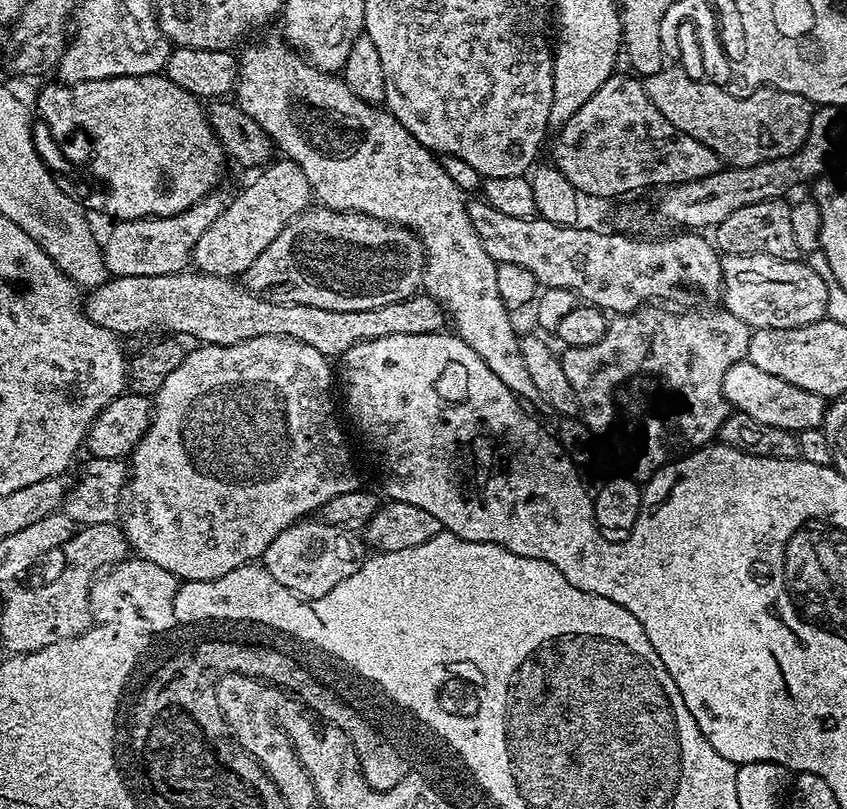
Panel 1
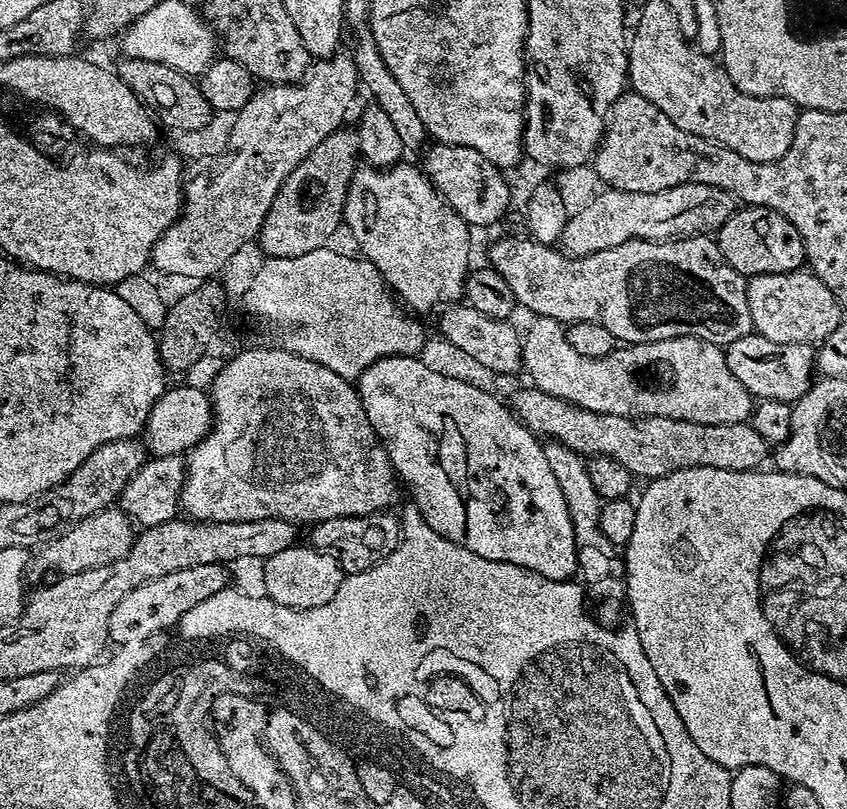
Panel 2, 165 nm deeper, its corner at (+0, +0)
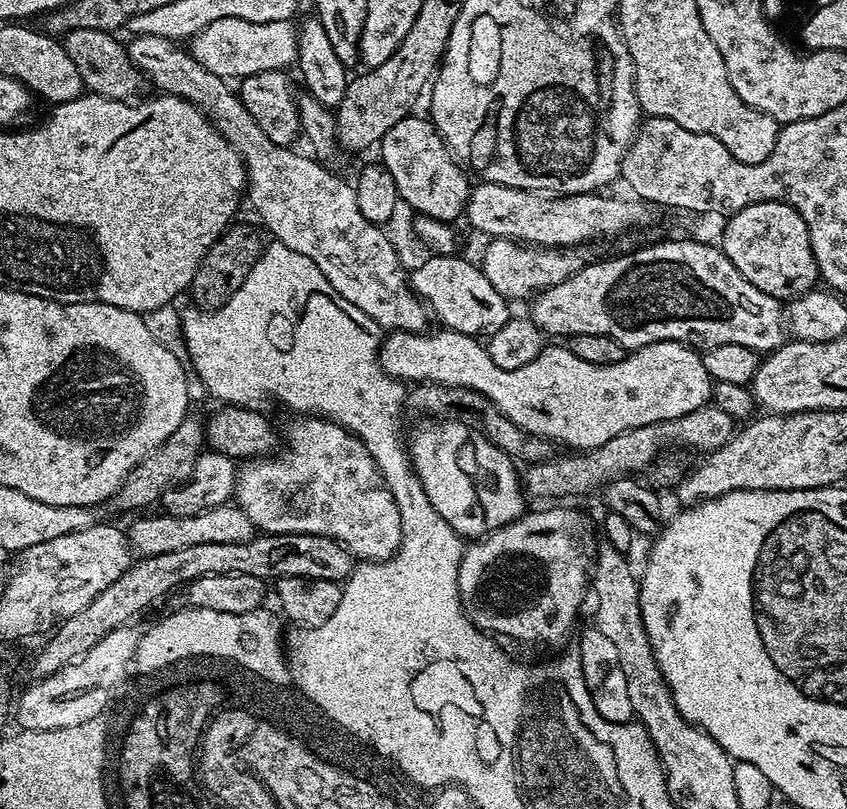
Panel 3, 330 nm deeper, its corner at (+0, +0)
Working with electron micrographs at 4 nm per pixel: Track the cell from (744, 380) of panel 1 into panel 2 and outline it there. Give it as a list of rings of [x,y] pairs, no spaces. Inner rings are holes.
[[[533,315],[528,324],[528,333],[524,332],[523,341],[523,371],[528,372],[531,383],[538,389],[544,390],[546,394],[554,394],[554,398],[562,398],[567,404],[578,406],[582,410],[594,410],[598,414],[618,414],[629,418],[640,418],[646,416],[665,416],[666,418],[674,418],[675,420],[685,420],[686,422],[698,422],[699,424],[743,424],[752,415],[752,405],[754,397],[742,386],[742,382],[738,382],[738,378],[734,378],[734,374],[730,374],[730,366],[724,357],[725,349],[721,345],[714,342],[706,342],[702,338],[694,338],[693,336],[679,336],[678,338],[670,338],[669,340],[649,340],[647,342],[637,342],[627,345],[628,351],[628,372],[620,372],[620,368],[616,364],[608,364],[607,359],[603,360],[587,360],[582,358],[582,354],[578,354],[570,346],[570,342],[566,342],[566,334],[564,333],[565,325],[556,321],[554,318]]]

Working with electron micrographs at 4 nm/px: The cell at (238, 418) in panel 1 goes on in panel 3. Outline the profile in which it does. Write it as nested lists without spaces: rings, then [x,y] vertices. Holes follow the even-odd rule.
[[[296,418],[288,432],[288,449],[259,458],[249,458],[236,474],[235,503],[250,518],[253,527],[264,534],[318,534],[343,544],[360,562],[389,560],[402,542],[402,521],[398,502],[384,485],[384,476],[370,450],[341,424],[323,418]]]

